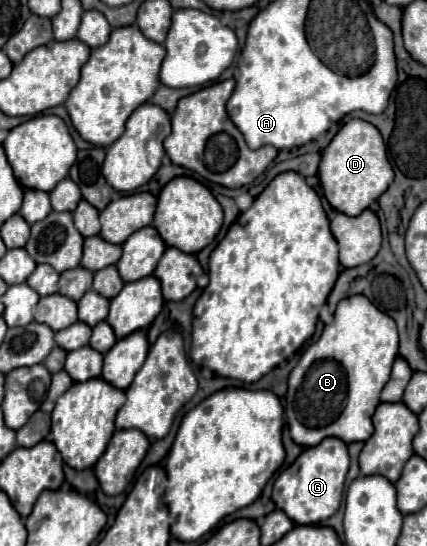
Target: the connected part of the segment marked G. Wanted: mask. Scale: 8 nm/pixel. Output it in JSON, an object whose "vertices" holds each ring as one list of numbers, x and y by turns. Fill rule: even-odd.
{"vertices":[[325,438,315,448,305,448,299,458,283,470,273,484,273,502,295,524,319,524,333,516,341,504,345,476,349,470,349,454,339,438]]}

